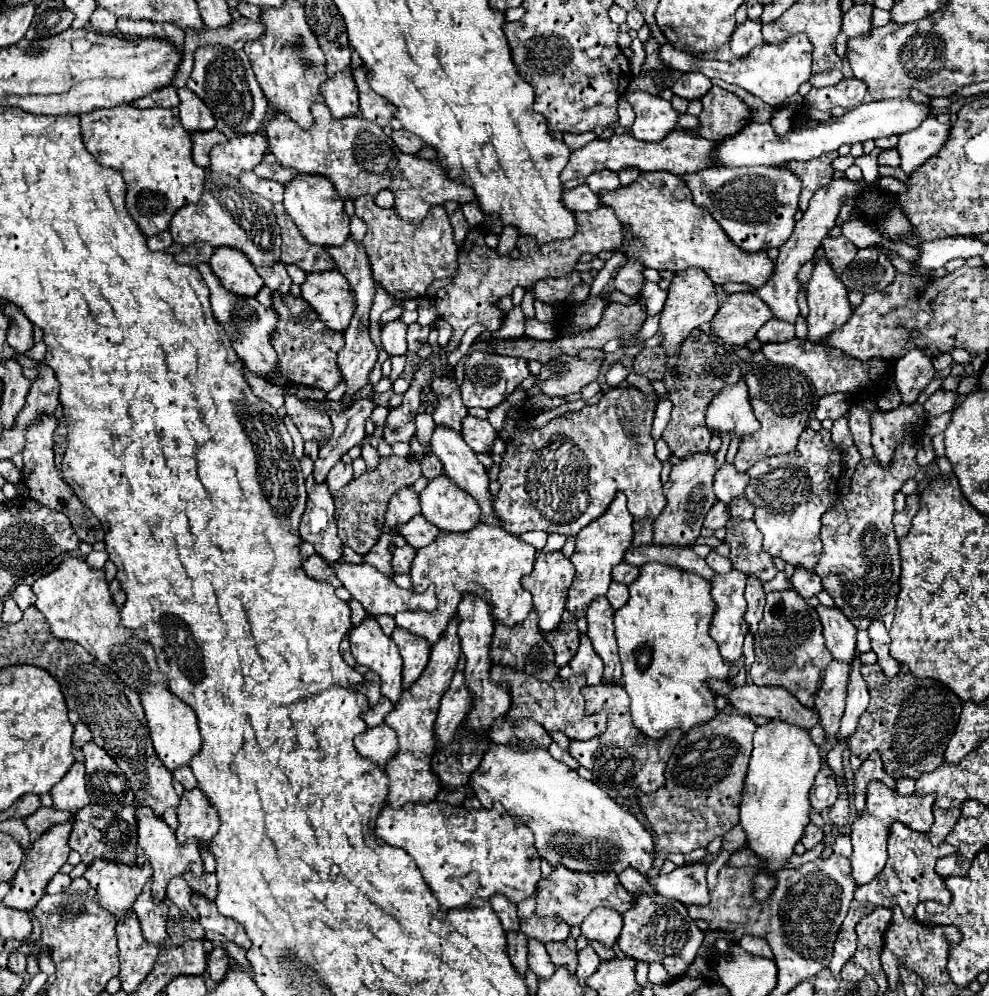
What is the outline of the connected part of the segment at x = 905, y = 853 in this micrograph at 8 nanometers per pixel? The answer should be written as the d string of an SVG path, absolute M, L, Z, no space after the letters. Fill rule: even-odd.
M894 821L890 825L890 835L888 835L888 861L886 867L880 871L880 875L876 875L876 879L872 879L866 885L860 885L856 889L856 895L850 903L848 915L840 927L840 935L834 943L834 957L830 963L830 971L832 975L836 975L836 979L840 979L840 969L842 965L852 957L852 937L854 937L854 925L868 913L872 913L876 907L888 907L892 909L894 905L900 905L904 915L912 915L916 905L922 901L940 901L942 905L948 905L952 899L952 893L948 891L944 879L934 871L934 865L940 857L948 855L956 851L952 845L942 843L940 847L934 847L928 841L928 833L918 833L912 831L910 827L906 827L900 821Z

